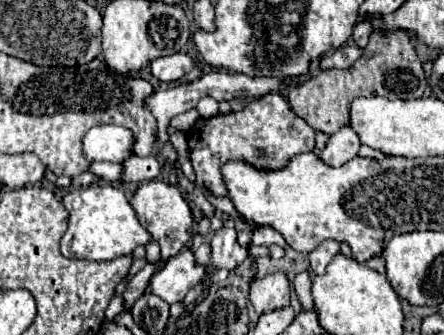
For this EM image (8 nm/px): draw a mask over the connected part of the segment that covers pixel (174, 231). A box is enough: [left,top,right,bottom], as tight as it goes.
[130,180,192,262]

